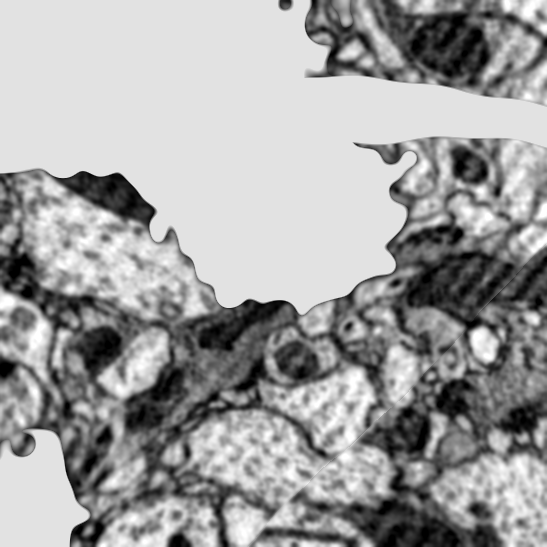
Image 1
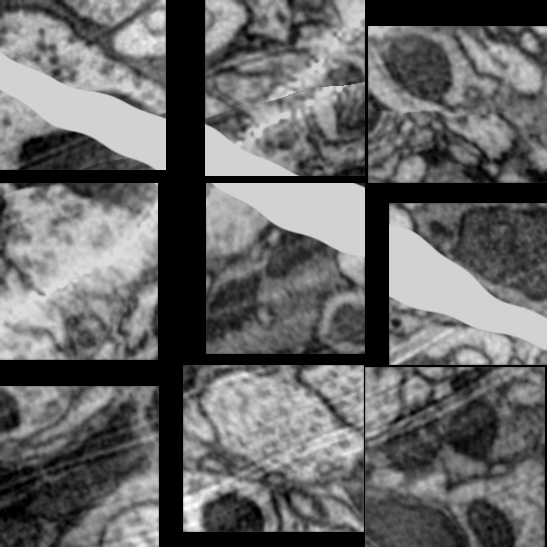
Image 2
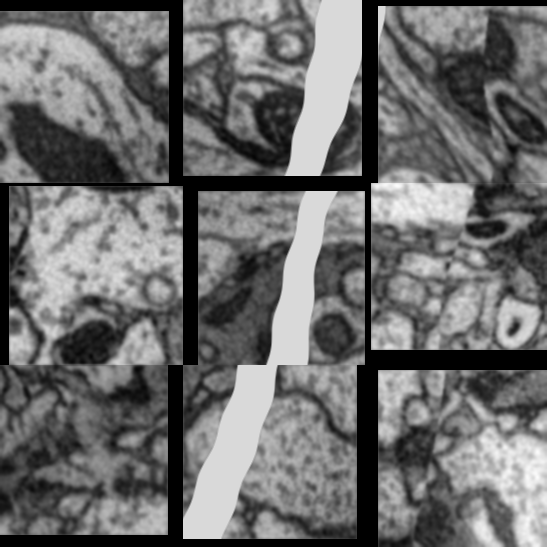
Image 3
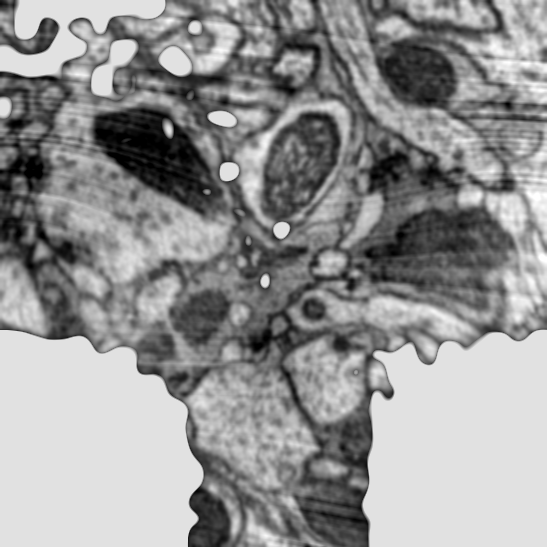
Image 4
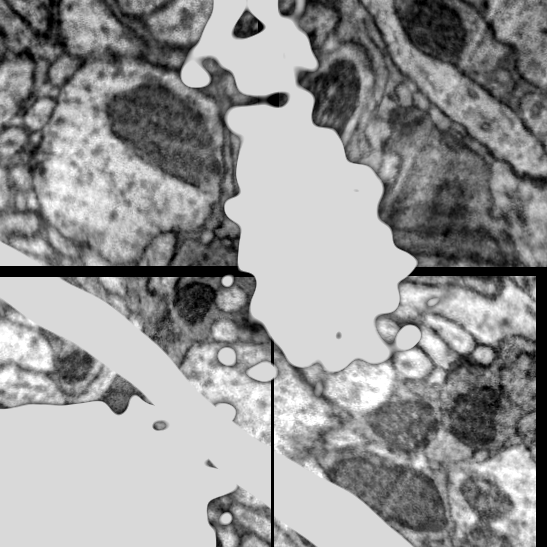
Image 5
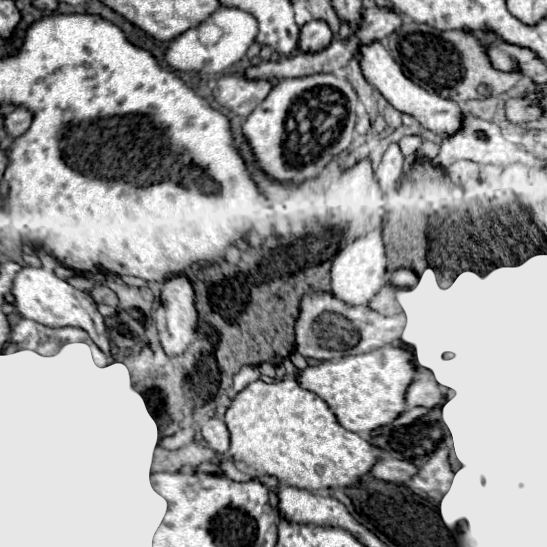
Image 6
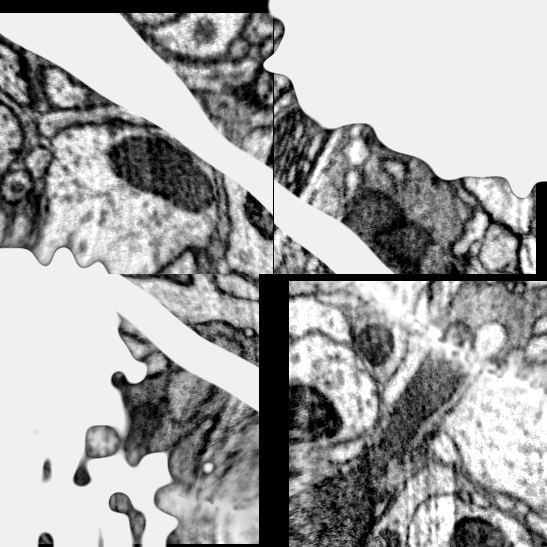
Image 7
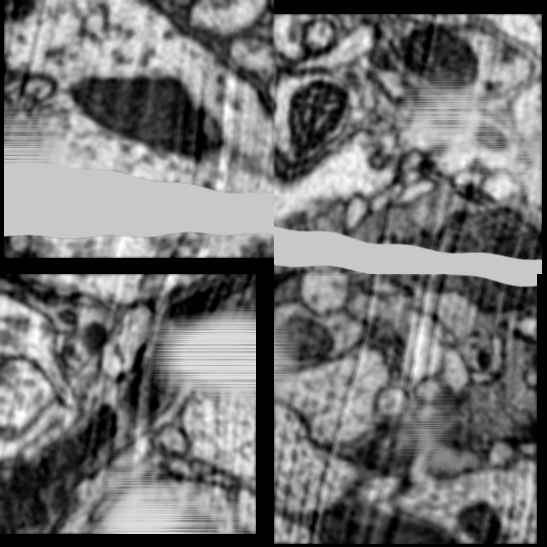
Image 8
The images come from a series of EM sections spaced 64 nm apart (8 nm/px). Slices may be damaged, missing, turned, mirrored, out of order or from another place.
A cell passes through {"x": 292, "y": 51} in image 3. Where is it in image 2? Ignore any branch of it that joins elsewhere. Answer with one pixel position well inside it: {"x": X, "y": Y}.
{"x": 315, "y": 40}

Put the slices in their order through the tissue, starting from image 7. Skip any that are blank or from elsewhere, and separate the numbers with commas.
7, 5, 4, 2, 6, 8, 1, 3

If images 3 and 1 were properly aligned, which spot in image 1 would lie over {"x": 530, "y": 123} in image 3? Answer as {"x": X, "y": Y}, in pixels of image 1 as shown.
{"x": 473, "y": 162}

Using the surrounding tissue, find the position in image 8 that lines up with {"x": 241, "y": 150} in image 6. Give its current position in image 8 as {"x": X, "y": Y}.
{"x": 269, "y": 123}

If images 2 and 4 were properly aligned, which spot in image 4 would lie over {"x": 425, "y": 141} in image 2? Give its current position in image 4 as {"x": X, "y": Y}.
{"x": 386, "y": 161}

